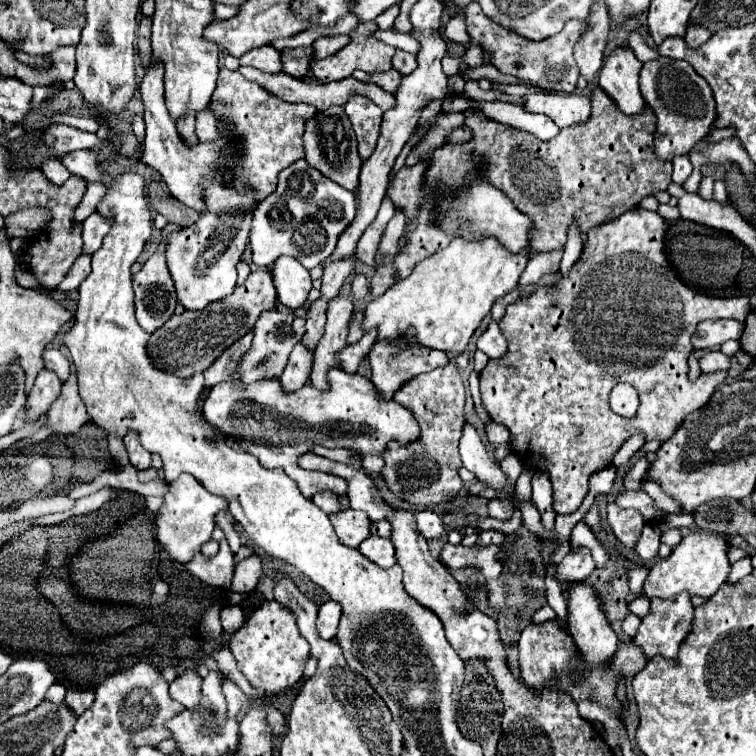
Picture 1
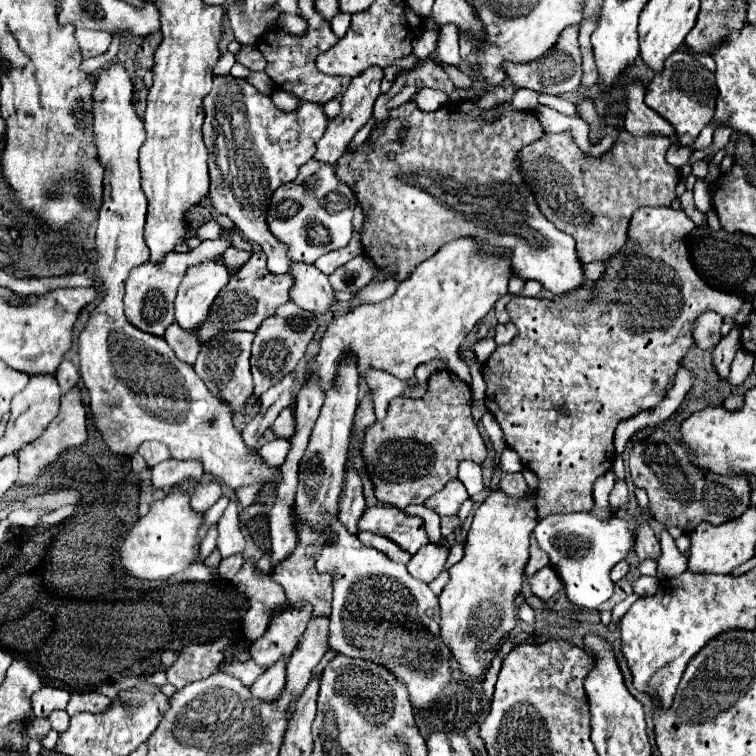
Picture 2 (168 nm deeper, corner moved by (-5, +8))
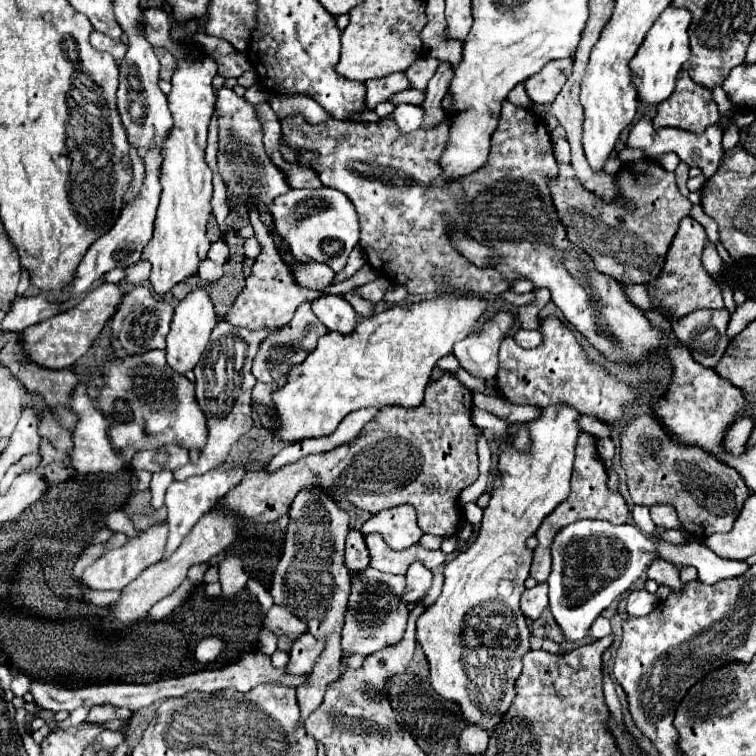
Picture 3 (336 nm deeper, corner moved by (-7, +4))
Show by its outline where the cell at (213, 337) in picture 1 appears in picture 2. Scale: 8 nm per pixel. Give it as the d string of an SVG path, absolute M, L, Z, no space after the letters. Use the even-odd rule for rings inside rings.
M253 252L251 260L235 276L231 276L231 280L223 288L221 296L217 296L217 300L213 302L213 308L209 310L209 320L205 320L205 324L201 328L197 328L197 332L193 332L193 334L199 338L201 344L205 344L205 340L211 340L213 336L217 336L221 332L229 332L229 330L255 332L265 316L271 316L277 306L281 306L289 300L291 284L293 284L293 278L289 274L277 276L267 270L263 252Z

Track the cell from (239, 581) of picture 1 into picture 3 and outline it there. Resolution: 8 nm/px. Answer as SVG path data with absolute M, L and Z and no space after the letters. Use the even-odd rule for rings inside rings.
M273 606L265 618L265 624L271 632L275 632L277 636L285 634L291 638L299 638L301 634L307 632L307 624L303 624L303 620L299 620L297 616L293 616L291 612L287 612L283 606Z

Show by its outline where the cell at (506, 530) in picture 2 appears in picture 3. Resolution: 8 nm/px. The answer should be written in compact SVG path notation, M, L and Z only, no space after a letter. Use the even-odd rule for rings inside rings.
M567 404L541 408L539 418L527 422L531 440L527 450L517 450L513 446L517 426L511 424L507 428L507 434L499 448L499 472L503 484L489 492L491 500L489 506L483 510L481 530L475 542L467 550L459 552L451 562L447 562L445 584L437 602L431 604L417 620L417 642L421 644L429 662L429 680L433 690L441 698L459 706L459 714L463 716L467 726L477 724L489 734L495 732L497 724L503 720L515 698L515 680L521 672L521 656L529 652L529 628L523 612L519 610L519 598L525 590L523 582L529 576L529 566L533 558L533 552L527 548L525 542L531 534L537 532L539 524L569 496L575 446L581 432L579 418L581 414Z

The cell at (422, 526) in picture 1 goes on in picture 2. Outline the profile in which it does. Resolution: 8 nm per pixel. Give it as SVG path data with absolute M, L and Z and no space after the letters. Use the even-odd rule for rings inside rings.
M369 506L363 512L357 528L359 532L369 530L375 534L383 534L397 542L409 554L415 554L429 542L425 522L419 516L405 516L401 510L389 506Z

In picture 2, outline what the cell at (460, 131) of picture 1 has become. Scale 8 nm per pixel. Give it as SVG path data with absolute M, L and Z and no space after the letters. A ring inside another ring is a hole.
M469 100L447 102L435 112L425 112L415 102L407 102L401 108L395 108L387 126L377 128L373 136L373 144L359 146L353 156L343 154L335 168L341 182L355 186L361 206L365 214L369 214L361 242L365 254L375 266L383 268L397 264L397 280L405 280L417 264L433 256L443 244L461 236L473 236L487 242L487 250L497 250L497 246L511 248L513 272L527 280L541 282L553 294L565 294L583 282L581 262L575 254L575 240L557 230L541 214L533 194L519 188L524 179L517 170L517 152L543 136L543 128L533 112L507 108L499 120L487 124L481 118L481 108ZM401 128L407 128L407 136L399 142Z

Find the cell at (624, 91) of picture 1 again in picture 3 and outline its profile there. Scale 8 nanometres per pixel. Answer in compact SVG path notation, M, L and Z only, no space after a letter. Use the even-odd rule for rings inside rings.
M643 116L633 126L633 130L629 134L629 140L627 140L627 146L629 148L641 148L641 150L645 150L647 158L655 158L655 156L665 154L665 152L675 152L681 162L685 162L689 166L701 168L703 176L711 178L715 174L715 170L719 168L719 162L721 162L721 156L723 156L721 138L723 138L723 128L719 124L709 126L701 134L693 134L693 132L687 132L687 130L677 130L677 128L659 128L657 130L657 128L653 128L651 120L647 116Z

